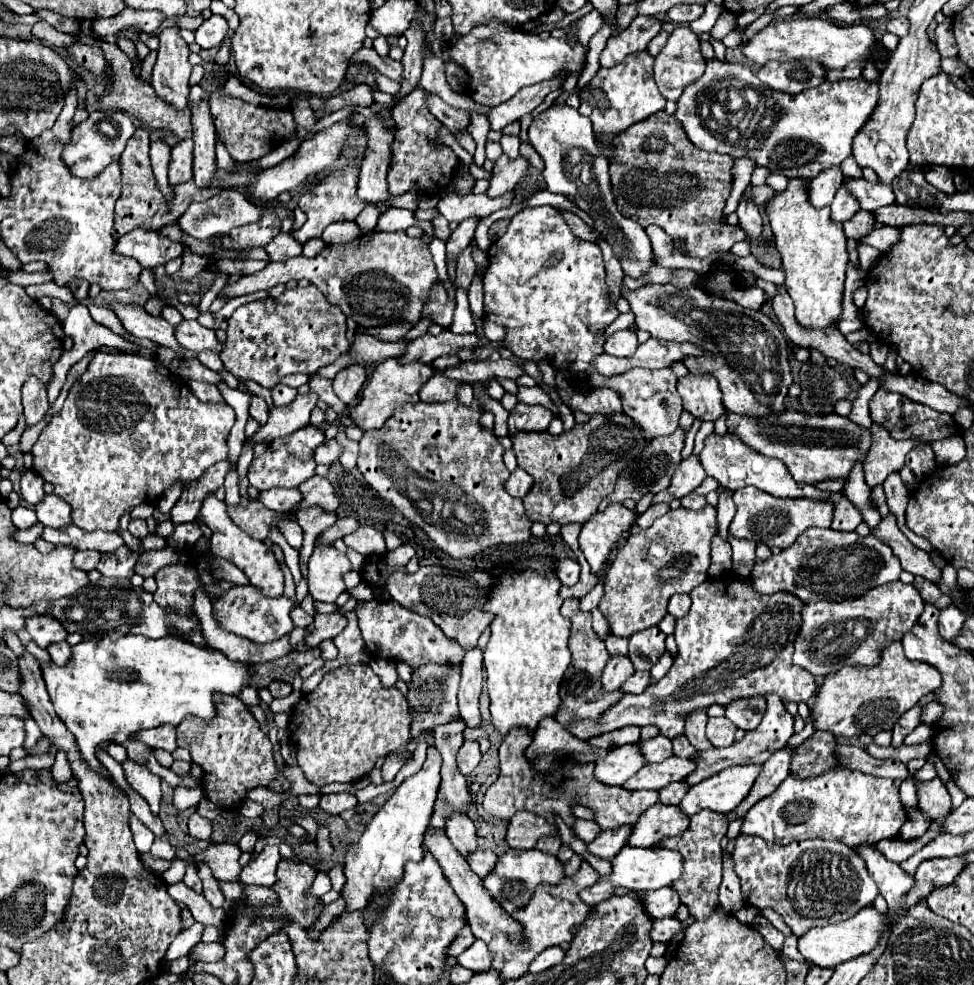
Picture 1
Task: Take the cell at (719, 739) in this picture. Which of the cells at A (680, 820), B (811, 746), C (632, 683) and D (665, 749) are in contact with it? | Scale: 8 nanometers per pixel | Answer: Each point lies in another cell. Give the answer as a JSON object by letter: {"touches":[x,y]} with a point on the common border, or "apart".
{"A":"apart","B":"apart","C":"apart","D":"apart"}

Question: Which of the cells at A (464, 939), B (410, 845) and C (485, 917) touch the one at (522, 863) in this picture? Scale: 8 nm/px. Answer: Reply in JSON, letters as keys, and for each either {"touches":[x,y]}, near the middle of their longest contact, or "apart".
{"A":"apart","B":"apart","C":{"touches":[494,898]}}

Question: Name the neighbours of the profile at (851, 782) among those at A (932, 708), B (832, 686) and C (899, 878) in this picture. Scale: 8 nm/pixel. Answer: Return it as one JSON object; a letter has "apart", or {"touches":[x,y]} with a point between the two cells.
{"A":"apart","B":"apart","C":{"touches":[865,844]}}

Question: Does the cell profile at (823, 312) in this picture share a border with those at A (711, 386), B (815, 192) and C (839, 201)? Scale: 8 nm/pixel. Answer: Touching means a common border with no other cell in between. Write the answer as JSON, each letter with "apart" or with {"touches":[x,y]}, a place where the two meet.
{"A":"apart","B":{"touches":[811,203]},"C":{"touches":[831,218]}}

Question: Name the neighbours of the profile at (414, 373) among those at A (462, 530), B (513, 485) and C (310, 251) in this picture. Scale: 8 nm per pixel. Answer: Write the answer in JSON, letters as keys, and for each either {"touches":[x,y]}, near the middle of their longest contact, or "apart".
{"A":{"touches":[391,415]},"B":"apart","C":"apart"}

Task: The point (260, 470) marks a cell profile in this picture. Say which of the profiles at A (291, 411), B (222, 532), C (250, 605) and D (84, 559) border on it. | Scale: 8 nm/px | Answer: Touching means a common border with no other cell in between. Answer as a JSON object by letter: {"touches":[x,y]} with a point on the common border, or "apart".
{"A":{"touches":[291,433]},"B":"apart","C":"apart","D":"apart"}

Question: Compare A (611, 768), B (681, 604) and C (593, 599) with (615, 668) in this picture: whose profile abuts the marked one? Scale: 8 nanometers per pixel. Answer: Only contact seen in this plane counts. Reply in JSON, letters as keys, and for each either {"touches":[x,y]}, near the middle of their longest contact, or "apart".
{"A":"apart","B":"apart","C":"apart"}

